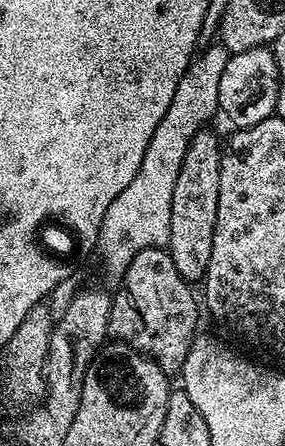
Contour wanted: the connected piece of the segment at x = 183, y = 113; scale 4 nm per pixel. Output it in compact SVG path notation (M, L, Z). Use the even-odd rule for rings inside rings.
M210 45L204 46L191 60L181 81L177 81L173 101L169 101L165 117L161 117L161 122L157 124L157 130L149 141L149 149L145 149L141 169L137 169L133 181L129 181L129 185L117 193L113 205L109 205L105 221L101 221L97 255L103 258L103 267L112 275L112 280L123 278L129 261L133 261L141 249L166 248L169 241L169 209L173 209L177 173L181 173L181 161L185 161L189 141L193 141L198 131L204 130L210 124L207 122L219 111L221 73L225 73L228 58L226 47Z

